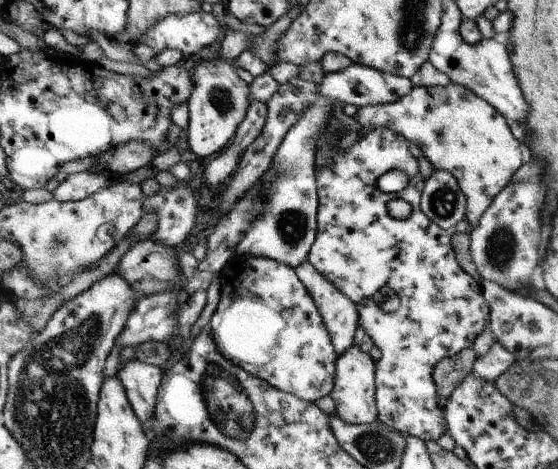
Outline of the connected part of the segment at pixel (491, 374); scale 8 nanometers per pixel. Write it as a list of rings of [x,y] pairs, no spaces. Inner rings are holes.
[[[495,340],[488,355],[479,357],[474,364],[473,375],[477,378],[485,378],[485,382],[494,382],[507,368],[518,361],[515,354],[507,352],[507,348]]]

